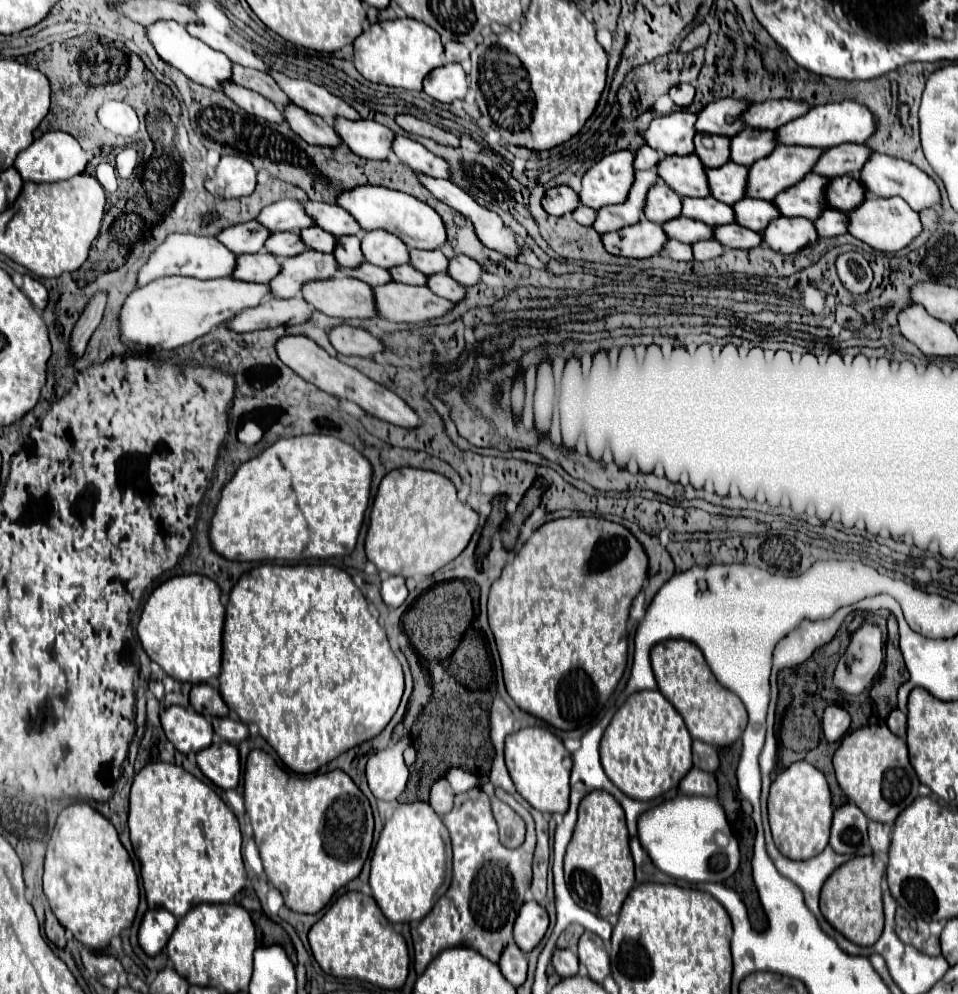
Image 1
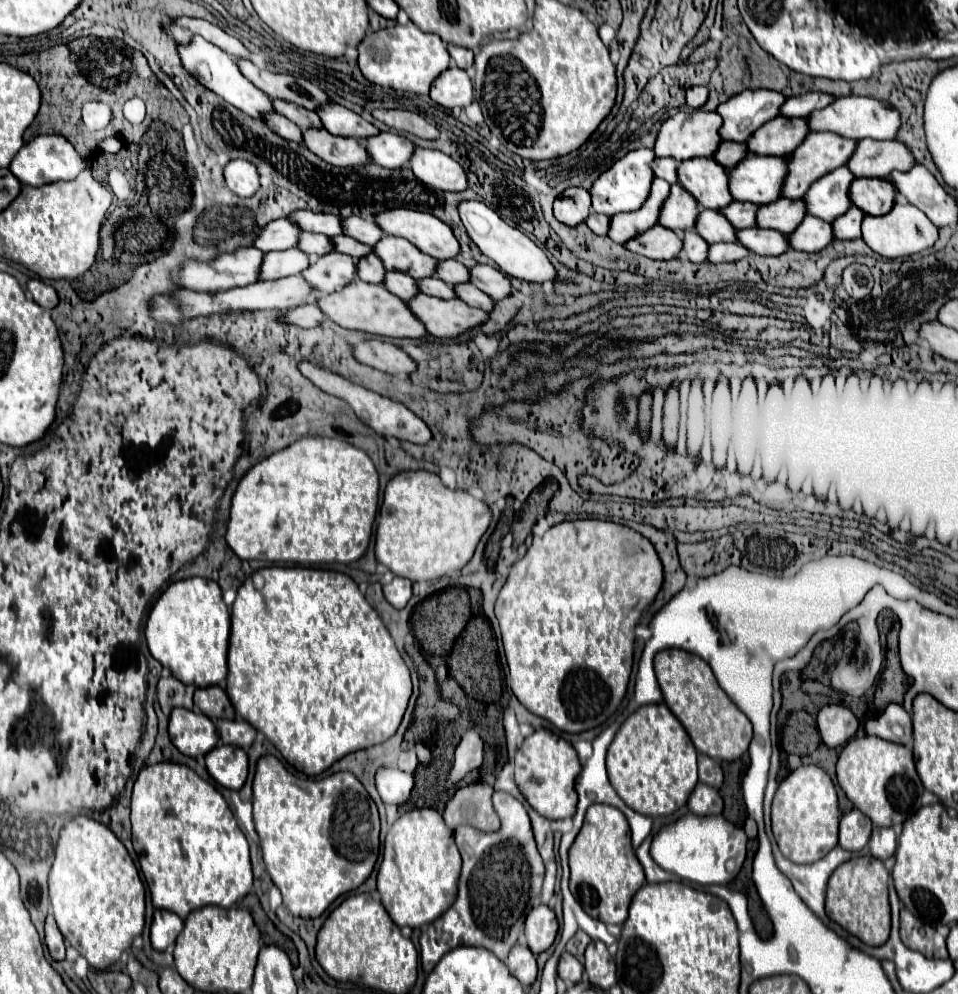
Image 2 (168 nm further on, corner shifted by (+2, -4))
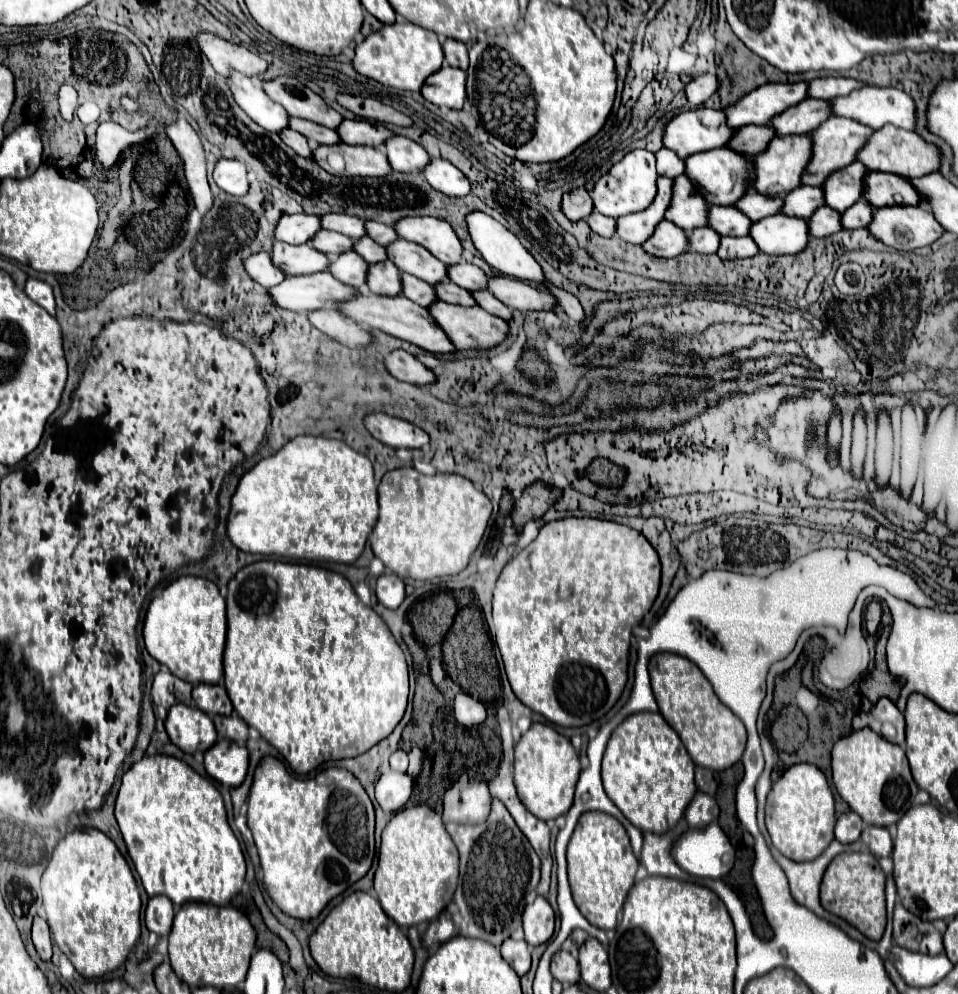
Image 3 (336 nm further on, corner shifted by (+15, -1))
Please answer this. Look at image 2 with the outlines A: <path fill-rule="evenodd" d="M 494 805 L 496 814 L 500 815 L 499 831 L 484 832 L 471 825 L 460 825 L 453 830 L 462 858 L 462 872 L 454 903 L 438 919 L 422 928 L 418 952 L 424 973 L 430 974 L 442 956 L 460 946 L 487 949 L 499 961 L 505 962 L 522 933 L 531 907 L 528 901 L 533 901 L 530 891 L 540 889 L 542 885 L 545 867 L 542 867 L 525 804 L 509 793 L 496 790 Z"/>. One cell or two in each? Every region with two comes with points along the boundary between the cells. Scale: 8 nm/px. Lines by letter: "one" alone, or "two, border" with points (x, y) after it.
A: one

